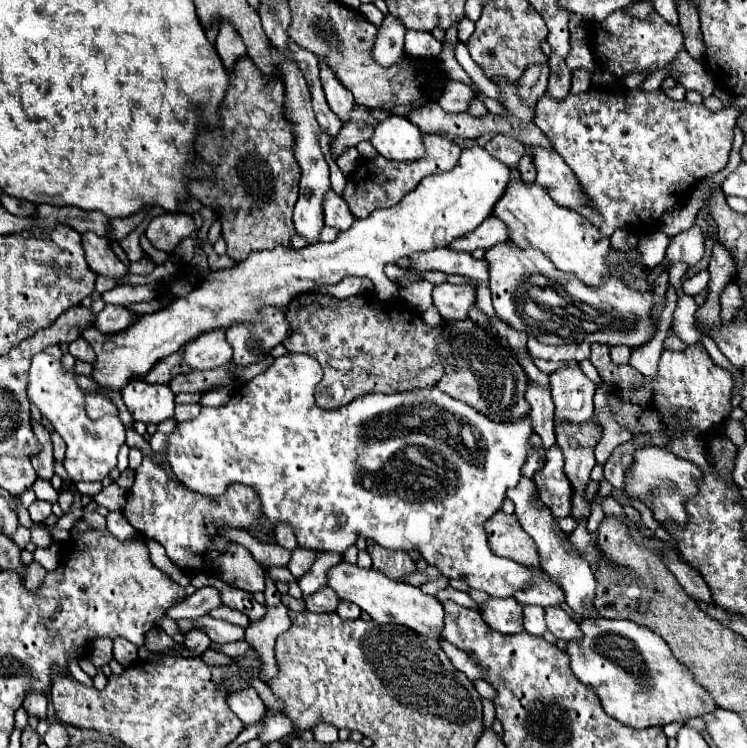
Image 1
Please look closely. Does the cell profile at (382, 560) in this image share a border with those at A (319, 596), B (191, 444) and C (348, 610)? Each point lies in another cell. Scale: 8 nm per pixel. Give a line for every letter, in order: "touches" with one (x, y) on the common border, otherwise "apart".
A: apart
B: touches (384, 546)
C: apart

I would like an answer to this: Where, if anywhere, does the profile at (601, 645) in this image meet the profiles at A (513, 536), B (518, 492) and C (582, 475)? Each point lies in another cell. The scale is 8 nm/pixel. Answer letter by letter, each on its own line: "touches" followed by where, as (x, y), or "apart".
A: apart
B: touches (590, 617)
C: apart

